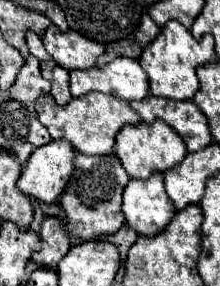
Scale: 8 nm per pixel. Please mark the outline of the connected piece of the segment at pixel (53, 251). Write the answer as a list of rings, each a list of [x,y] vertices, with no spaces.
[[[47,216],[41,226],[41,250],[33,254],[33,260],[47,268],[57,268],[61,258],[71,248],[71,238],[65,234],[65,226],[59,218]]]

